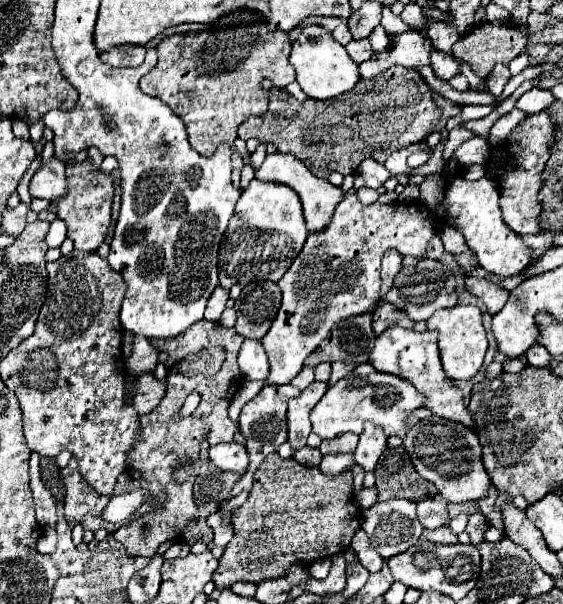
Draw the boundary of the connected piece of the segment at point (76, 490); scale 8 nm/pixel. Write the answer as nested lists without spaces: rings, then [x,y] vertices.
[[[75,458],[61,468],[61,480],[65,484],[65,520],[69,520],[69,524],[81,524],[93,532],[97,528],[105,528],[107,532],[115,530],[113,524],[107,524],[101,516],[103,508],[109,504],[109,498],[97,496],[97,492],[85,484]]]

